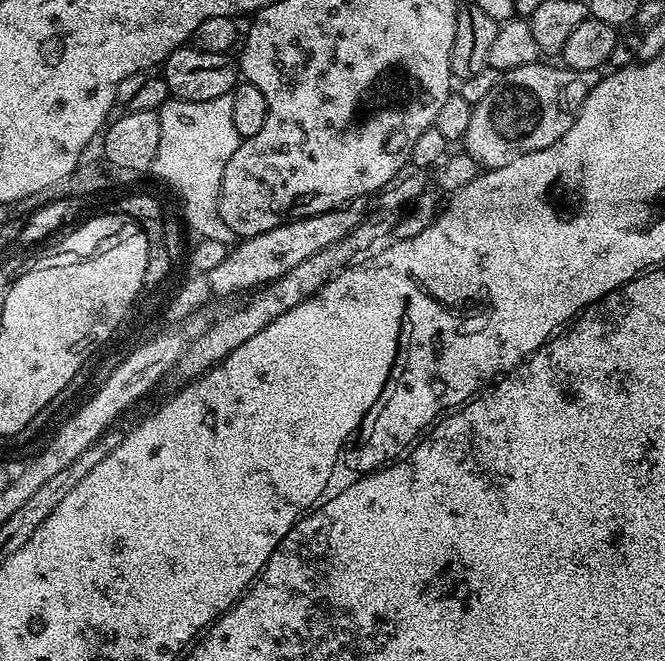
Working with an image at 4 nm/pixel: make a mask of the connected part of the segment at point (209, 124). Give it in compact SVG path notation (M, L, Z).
M231 95L210 98L210 102L190 102L169 98L159 109L162 135L158 138L158 154L151 171L165 180L180 195L184 203L184 216L197 232L199 239L214 239L231 245L234 233L222 220L220 213L220 187L226 162L234 158L241 137L234 130L234 102Z

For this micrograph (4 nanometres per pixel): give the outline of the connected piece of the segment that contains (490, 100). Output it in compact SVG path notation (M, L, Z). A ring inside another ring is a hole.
M537 62L518 66L514 70L503 73L500 81L482 98L482 102L472 105L470 122L466 126L466 134L462 141L463 151L484 170L507 168L512 165L514 158L522 158L522 154L530 154L538 150L546 150L558 142L571 130L576 122L580 108L588 92L596 85L596 72L576 72L572 68Z

